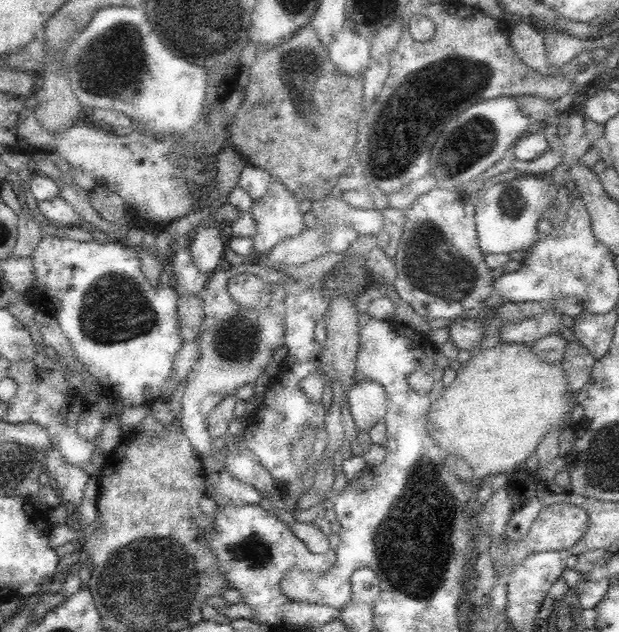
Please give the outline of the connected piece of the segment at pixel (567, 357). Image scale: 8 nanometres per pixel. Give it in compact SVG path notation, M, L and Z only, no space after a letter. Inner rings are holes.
M578 340L568 341L565 349L561 368L567 389L576 394L589 381L596 359Z

